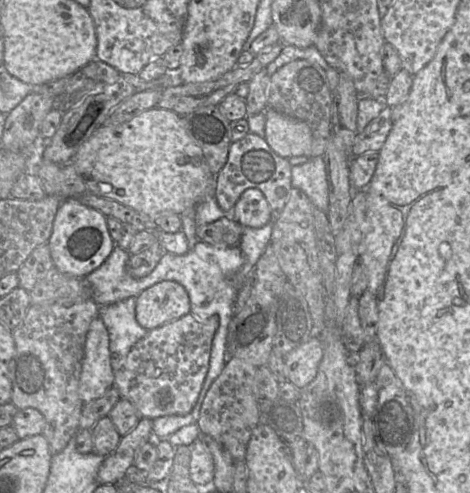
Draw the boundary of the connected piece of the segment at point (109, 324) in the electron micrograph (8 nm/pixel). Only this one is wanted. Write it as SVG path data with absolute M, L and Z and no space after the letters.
M134 296L99 307L99 316L109 333L111 365L114 372L125 362L132 347L148 333L136 320L135 307Z

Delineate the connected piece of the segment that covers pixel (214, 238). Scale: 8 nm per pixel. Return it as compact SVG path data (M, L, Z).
M227 217L196 227L196 234L200 241L219 248L237 246L240 242L241 233L242 227L238 222Z

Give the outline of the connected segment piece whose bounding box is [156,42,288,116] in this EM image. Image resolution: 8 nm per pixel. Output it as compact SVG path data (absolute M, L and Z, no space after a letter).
M280 42L272 46L265 47L258 54L255 55L253 61L250 64L242 67L237 63L231 71L225 73L216 80L202 83L181 84L174 87L168 87L162 91L161 99L156 107L171 110L181 116L185 116L200 107L214 105L217 106L227 95L233 93L233 90L238 84L242 82L248 82L249 84L249 81L253 78L254 75L259 73L262 69L266 68L269 63L273 62L281 53L283 45L288 44Z

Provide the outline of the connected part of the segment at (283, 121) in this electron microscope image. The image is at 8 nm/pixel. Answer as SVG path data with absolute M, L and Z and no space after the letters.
M274 109L265 110L264 138L280 157L289 159L311 154L313 137L309 125Z

